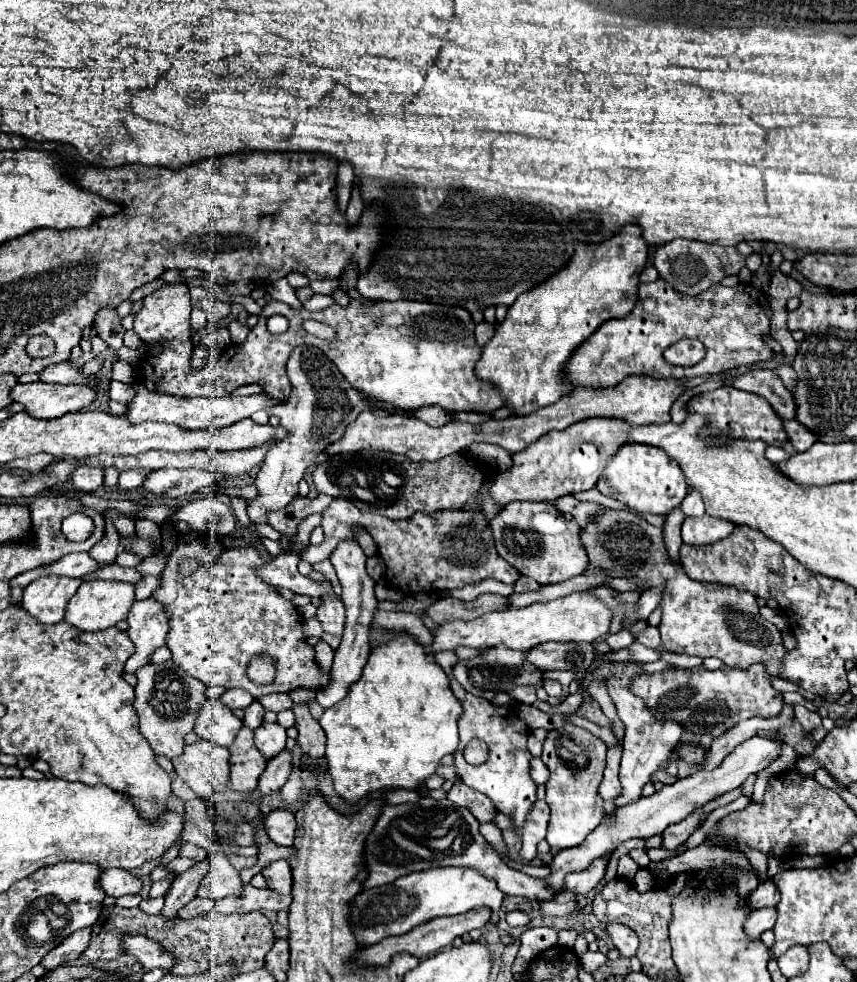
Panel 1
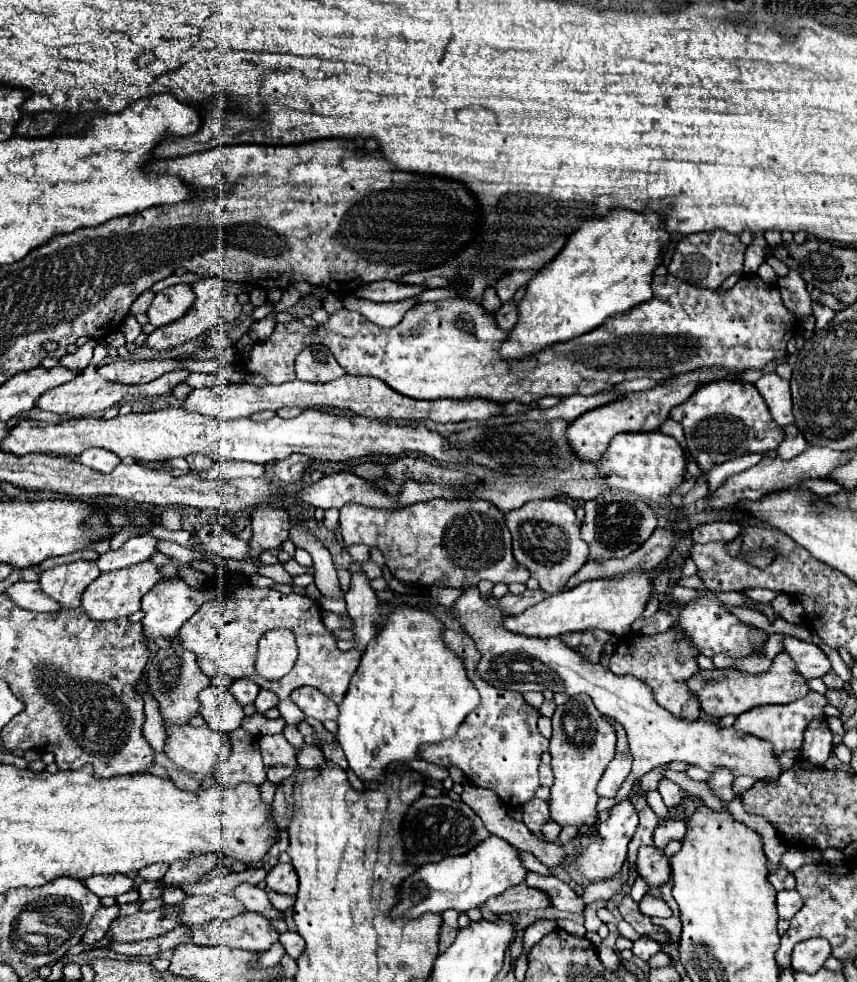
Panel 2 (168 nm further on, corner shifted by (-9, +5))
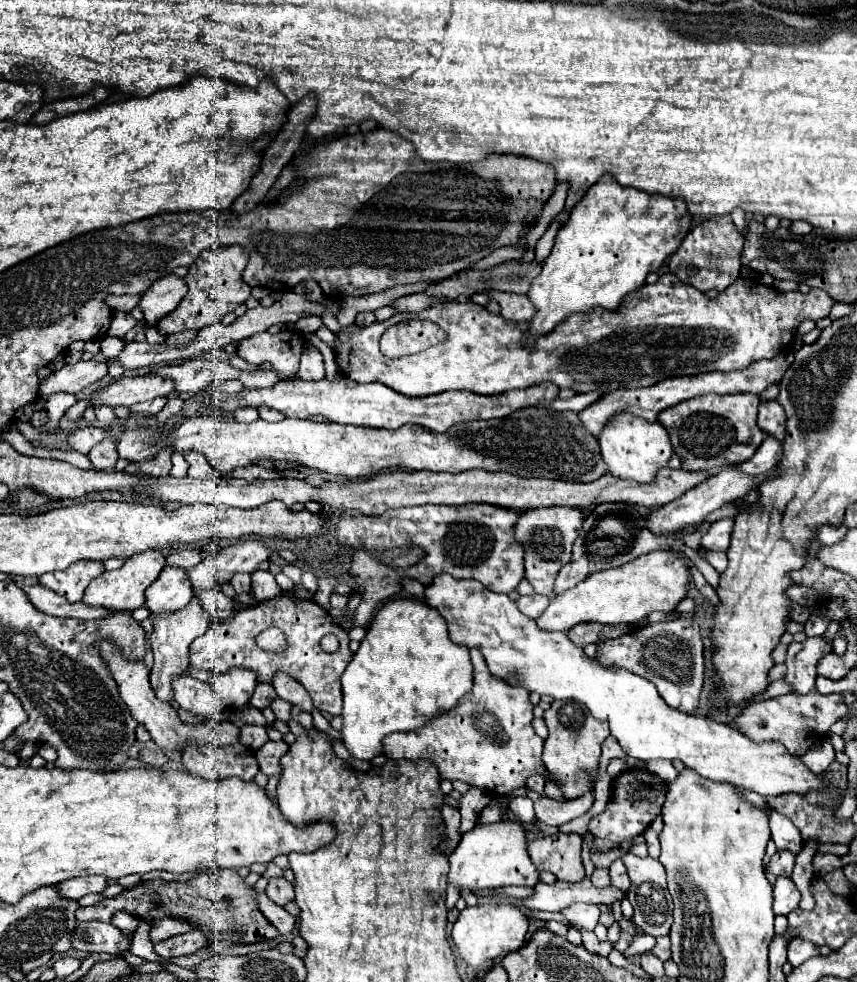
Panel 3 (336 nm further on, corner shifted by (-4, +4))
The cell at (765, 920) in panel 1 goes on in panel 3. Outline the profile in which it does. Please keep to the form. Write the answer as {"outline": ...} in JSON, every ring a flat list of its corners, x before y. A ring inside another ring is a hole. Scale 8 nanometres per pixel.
{"outline":[[779,876,775,886,773,886,773,910,775,910,775,914,787,916,795,908,799,908,799,900,801,900,801,894,799,894,797,886,793,884,793,880,787,876]]}

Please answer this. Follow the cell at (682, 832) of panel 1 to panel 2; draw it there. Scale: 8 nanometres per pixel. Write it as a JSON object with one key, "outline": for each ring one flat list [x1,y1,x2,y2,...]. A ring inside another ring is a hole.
{"outline":[[664,819,654,831,654,845,658,849,666,849,666,845,676,839,682,841,686,835,686,823,684,821,674,821,674,819]]}

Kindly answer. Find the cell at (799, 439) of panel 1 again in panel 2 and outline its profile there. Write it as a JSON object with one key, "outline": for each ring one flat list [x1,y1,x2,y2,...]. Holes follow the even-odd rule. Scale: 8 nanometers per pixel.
{"outline":[[786,425,784,431,786,431,786,439,784,439,784,441,780,443,780,447,776,449,776,451,778,451,778,457,790,459,790,457,796,457,798,453,806,451,808,443,806,443,804,435,798,431,796,425]]}

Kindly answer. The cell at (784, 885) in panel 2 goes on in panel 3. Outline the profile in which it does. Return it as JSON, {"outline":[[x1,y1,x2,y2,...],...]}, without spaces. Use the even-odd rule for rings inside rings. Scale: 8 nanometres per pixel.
{"outline":[[777,850,777,852,771,856,769,870,771,870,775,876,791,876,793,864,795,864,795,854,793,854,793,852,789,852,789,850]]}

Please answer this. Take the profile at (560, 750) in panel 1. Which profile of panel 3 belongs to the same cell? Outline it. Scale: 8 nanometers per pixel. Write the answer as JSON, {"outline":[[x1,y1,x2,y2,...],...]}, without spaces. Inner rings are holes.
{"outline":[[553,700,551,708,543,712,543,720,549,728,549,736,545,738,543,748,543,764,545,768,561,780,561,792,565,800,573,800,575,796,581,796,587,792,589,780,585,770,597,768,599,756,601,756,601,744,609,736,609,724,597,722,581,702,559,702]]}

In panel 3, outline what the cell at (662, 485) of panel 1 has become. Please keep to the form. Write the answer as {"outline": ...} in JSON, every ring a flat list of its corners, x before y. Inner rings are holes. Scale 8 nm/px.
{"outline":[[621,412,609,418,609,424,605,424,605,428,599,434,599,444,601,456,609,466,609,474,613,474,615,478,635,480,639,484,653,482,657,470,667,466,669,458,673,456,667,430,659,422,647,422,643,418,633,416,631,412]]}

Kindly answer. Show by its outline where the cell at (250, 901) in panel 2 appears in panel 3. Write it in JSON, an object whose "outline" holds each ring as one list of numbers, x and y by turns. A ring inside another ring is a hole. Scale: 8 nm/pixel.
{"outline":[[259,894,259,896,257,896,257,902,259,902,259,908,261,908,263,916,265,916,281,934,289,934,289,932,295,928,295,918,293,918,283,906,277,906,277,904,271,902,265,894]]}

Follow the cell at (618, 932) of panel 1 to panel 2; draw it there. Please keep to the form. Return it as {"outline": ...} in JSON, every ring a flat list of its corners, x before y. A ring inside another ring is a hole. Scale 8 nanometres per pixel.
{"outline":[[640,937,634,941,634,947,632,947,632,953,636,957,640,957,642,961,648,961,654,953,660,951,660,945,654,941,654,939,646,939,646,937]]}

